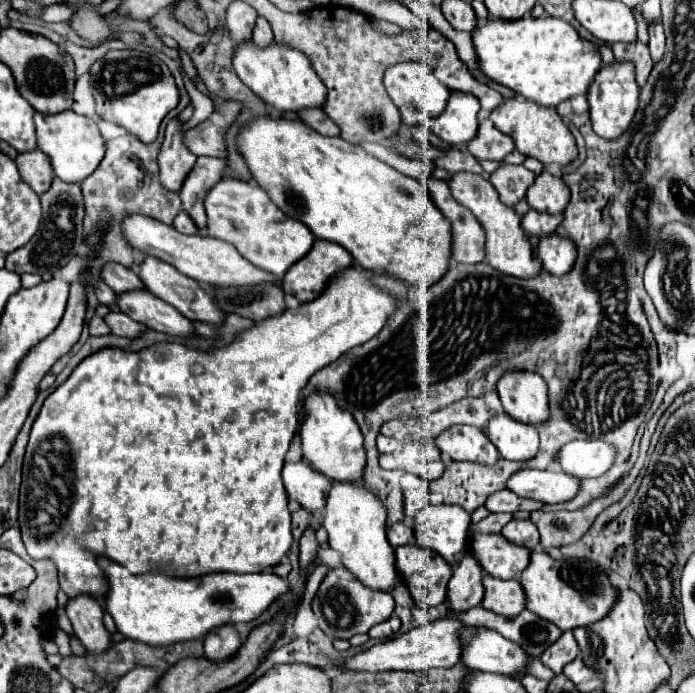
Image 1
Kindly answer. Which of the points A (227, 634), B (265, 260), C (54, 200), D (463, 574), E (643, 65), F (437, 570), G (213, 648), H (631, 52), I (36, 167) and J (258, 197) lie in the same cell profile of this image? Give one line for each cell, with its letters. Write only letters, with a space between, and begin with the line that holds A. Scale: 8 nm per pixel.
A G
B J
C
D
E H
F
I

